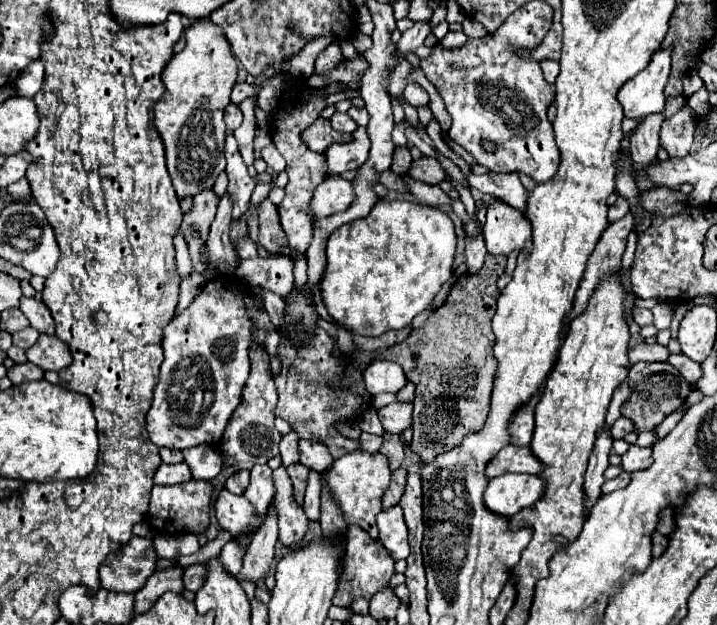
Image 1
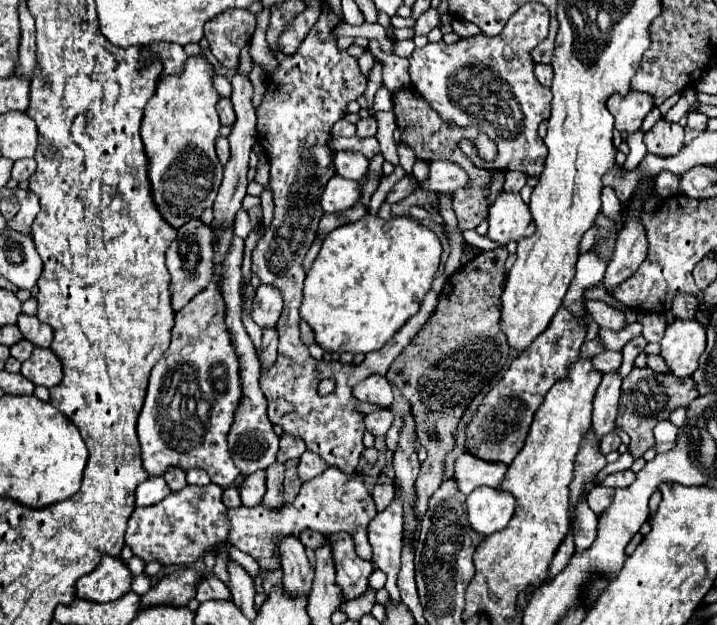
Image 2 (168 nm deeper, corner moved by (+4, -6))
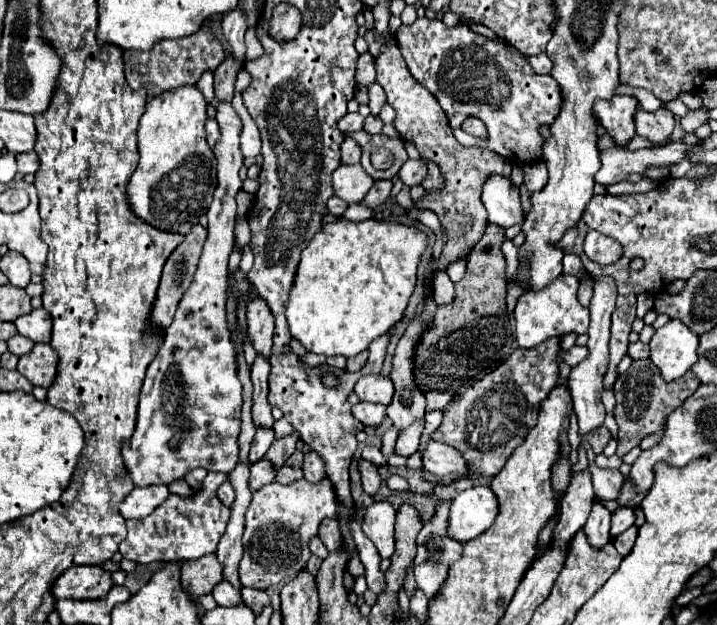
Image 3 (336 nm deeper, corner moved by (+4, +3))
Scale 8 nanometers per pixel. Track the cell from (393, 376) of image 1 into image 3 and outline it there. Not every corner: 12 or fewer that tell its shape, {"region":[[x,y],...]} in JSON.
{"region":[[362,376],[354,392],[364,402],[388,406],[394,394],[390,378]]}

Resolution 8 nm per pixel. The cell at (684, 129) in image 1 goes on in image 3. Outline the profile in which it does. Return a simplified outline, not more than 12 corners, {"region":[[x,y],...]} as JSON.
{"region":[[638,106],[634,126],[638,136],[664,142],[674,130],[666,108],[646,112]]}

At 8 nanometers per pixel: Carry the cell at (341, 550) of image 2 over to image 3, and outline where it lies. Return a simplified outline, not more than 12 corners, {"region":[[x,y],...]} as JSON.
{"region":[[322,520],[318,538],[328,550],[342,546],[338,520]]}

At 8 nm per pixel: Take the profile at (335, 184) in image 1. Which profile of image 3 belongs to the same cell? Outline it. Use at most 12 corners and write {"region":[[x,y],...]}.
{"region":[[340,164],[332,174],[334,194],[358,204],[372,188],[360,164]]}

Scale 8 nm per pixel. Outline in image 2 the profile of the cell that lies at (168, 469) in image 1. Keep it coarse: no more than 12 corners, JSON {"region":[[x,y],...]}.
{"region":[[150,477],[136,489],[138,507],[162,501],[172,489],[164,477]]}

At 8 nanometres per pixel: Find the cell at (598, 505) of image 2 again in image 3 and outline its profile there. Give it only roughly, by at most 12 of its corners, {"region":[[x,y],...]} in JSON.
{"region":[[594,502],[582,532],[590,546],[610,540],[610,512]]}

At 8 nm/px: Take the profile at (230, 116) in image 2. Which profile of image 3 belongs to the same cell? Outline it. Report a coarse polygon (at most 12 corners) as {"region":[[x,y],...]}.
{"region":[[230,54],[214,70],[216,100],[232,100],[244,66]]}

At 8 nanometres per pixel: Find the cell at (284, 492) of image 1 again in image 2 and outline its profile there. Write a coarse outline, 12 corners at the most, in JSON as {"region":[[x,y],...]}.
{"region":[[300,537],[280,539],[284,587],[308,595],[314,569]]}

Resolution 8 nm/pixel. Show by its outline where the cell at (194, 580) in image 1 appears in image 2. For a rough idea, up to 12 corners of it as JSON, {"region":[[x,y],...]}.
{"region":[[208,573],[198,581],[196,599],[230,599],[218,575]]}

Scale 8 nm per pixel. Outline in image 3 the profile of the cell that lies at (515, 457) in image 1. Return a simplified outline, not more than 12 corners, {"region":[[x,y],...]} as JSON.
{"region":[[430,440],[422,450],[424,470],[466,476],[456,448]]}

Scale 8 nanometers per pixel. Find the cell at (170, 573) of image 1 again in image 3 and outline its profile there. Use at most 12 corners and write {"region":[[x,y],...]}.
{"region":[[216,554],[182,566],[182,588],[204,596],[224,580]]}

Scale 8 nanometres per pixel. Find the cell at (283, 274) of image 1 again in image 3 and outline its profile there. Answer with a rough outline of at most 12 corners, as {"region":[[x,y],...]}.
{"region":[[264,300],[246,310],[248,338],[258,356],[270,358],[274,316]]}

